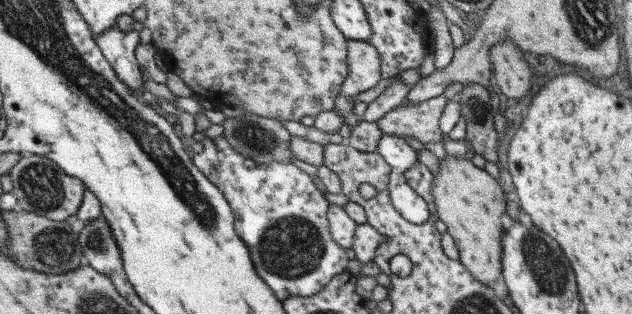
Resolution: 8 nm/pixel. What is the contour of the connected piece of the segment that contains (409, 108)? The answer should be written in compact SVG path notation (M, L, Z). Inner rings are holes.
M443 94L417 104L405 101L377 123L386 135L415 138L423 144L443 143L440 119L449 102Z

